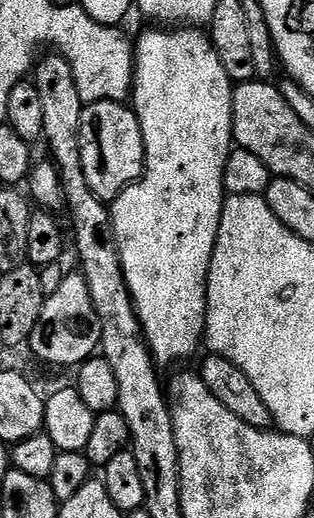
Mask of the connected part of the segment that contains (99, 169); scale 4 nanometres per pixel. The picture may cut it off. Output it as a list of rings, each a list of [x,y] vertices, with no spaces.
[[[100,100],[86,104],[79,130],[79,158],[83,162],[83,178],[91,186],[91,194],[112,202],[125,189],[136,184],[145,174],[145,143],[139,118],[128,103]]]

